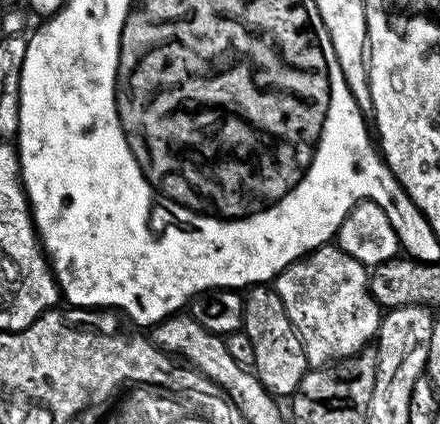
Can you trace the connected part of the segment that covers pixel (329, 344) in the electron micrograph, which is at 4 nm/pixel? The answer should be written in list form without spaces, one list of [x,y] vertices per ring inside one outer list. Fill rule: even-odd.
[[[324,245],[310,255],[296,259],[284,271],[279,272],[273,286],[279,292],[285,313],[289,313],[291,323],[303,341],[308,364],[326,364],[326,359],[331,359],[334,355],[356,356],[368,346],[367,339],[374,340],[379,334],[381,307],[371,294],[369,269],[361,261],[357,261],[357,257],[349,257],[349,253],[342,251],[338,245]]]

